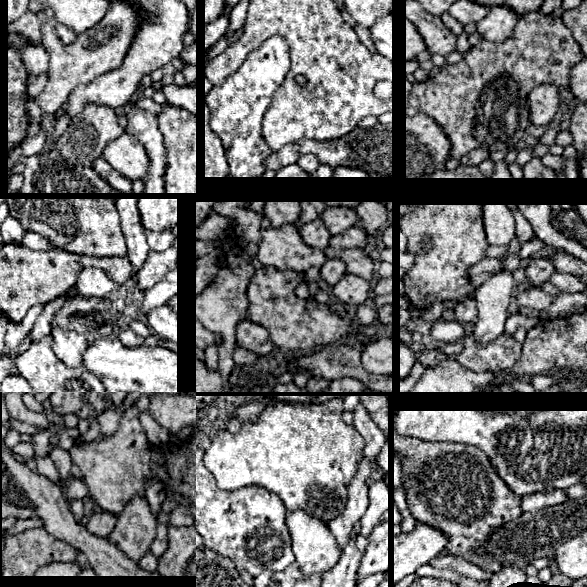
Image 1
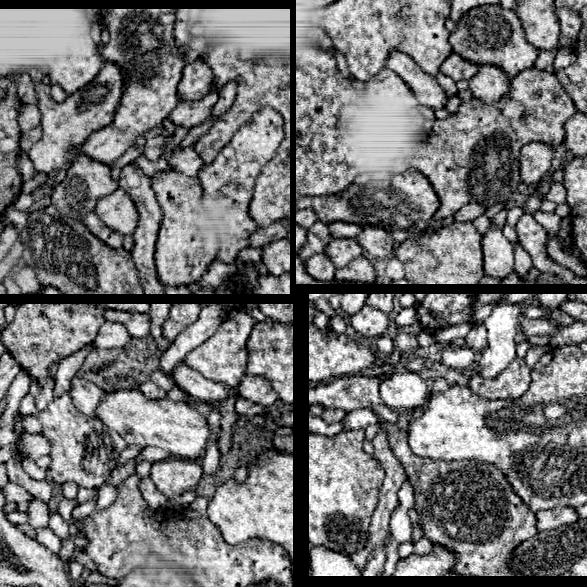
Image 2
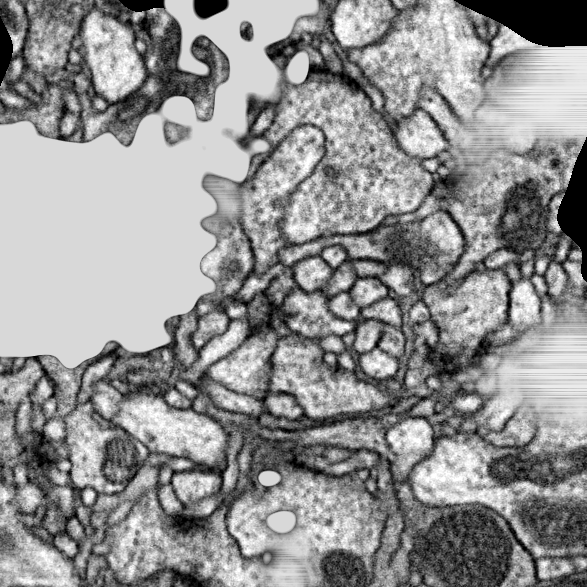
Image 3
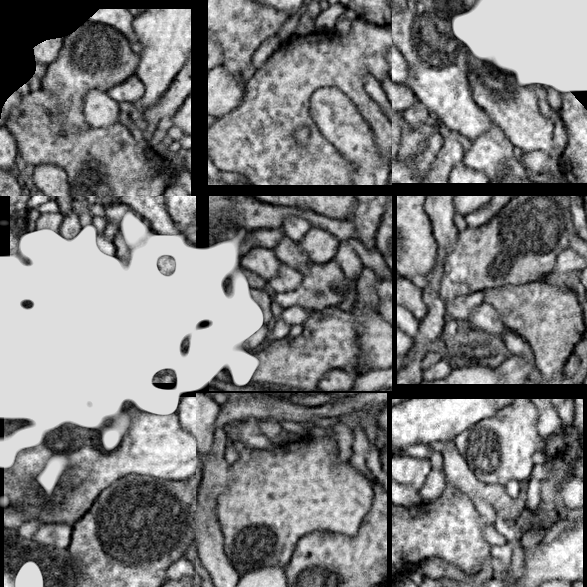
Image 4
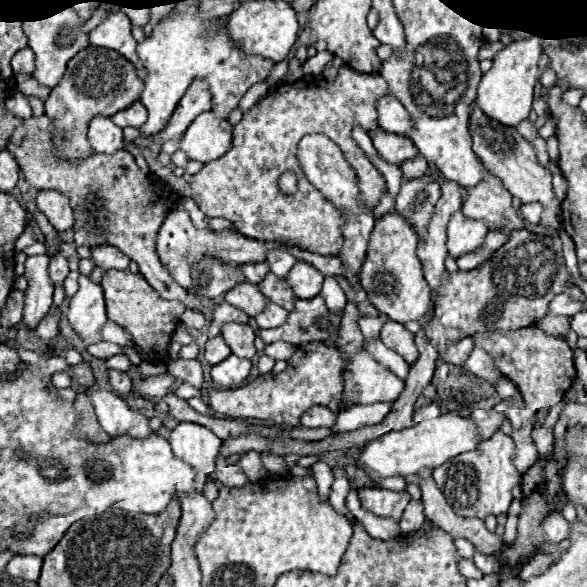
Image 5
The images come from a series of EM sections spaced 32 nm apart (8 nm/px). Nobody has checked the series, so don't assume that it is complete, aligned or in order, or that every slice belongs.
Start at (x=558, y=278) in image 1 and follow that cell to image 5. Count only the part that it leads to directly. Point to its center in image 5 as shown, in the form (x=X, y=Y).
(x=3, y=361)

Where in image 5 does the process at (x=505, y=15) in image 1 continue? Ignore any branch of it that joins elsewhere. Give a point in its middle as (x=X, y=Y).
(x=104, y=137)

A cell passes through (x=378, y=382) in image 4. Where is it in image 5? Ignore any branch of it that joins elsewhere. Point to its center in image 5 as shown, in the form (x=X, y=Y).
(x=348, y=420)

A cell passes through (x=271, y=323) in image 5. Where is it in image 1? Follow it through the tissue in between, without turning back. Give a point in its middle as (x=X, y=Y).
(x=315, y=233)

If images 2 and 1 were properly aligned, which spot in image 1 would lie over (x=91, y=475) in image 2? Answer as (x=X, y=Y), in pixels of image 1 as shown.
(x=91, y=408)

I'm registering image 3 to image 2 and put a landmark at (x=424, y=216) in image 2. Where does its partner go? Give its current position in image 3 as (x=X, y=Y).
(x=453, y=259)

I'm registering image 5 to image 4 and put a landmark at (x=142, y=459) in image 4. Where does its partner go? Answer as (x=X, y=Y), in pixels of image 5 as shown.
(x=134, y=488)

